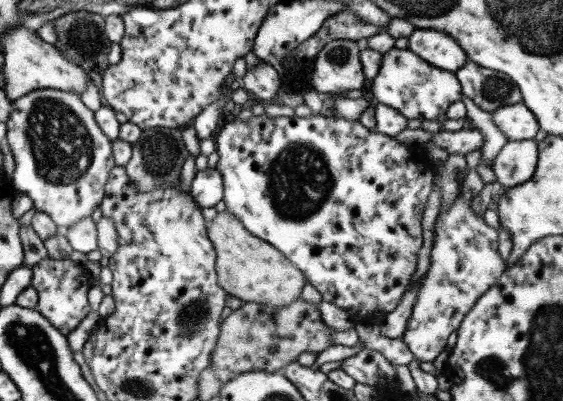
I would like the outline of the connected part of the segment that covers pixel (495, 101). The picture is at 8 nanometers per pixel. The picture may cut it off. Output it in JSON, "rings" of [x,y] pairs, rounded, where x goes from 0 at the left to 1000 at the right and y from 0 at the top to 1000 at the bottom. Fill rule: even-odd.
{"rings":[[[838,152],[815,167],[806,187],[813,197],[821,237],[838,247],[842,262],[860,277],[925,254],[925,232],[902,187],[853,167]]]}

